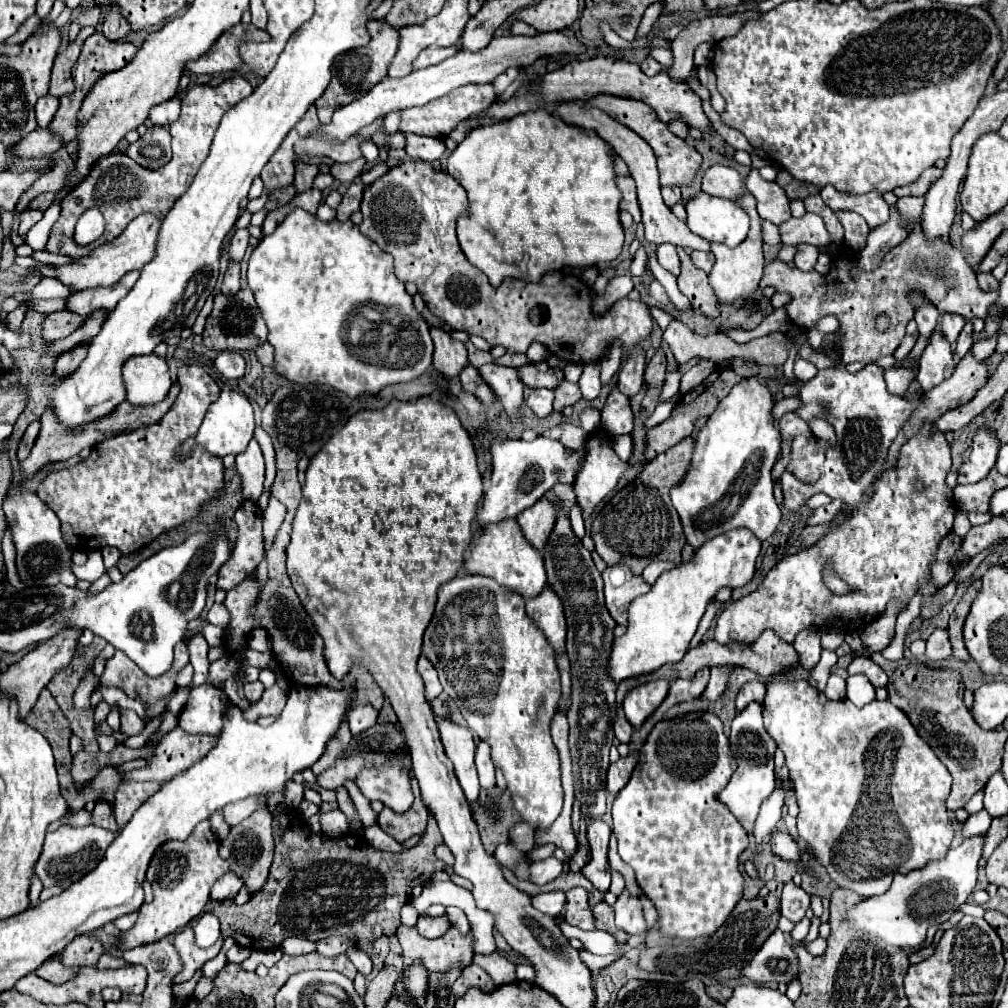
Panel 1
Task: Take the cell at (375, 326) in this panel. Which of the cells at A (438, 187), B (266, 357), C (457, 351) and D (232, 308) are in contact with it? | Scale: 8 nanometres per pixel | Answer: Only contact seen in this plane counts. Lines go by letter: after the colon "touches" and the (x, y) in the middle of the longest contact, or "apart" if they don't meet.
A: touches (382, 250)
B: touches (274, 352)
C: touches (433, 347)
D: touches (260, 311)

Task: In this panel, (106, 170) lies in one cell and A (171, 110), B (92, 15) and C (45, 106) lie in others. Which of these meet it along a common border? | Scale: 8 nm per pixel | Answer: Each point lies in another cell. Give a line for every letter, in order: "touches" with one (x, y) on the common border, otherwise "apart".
A: touches (180, 110)
B: apart
C: apart

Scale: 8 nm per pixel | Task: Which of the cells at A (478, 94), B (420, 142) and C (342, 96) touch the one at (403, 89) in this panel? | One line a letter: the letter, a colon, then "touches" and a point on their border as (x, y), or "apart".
A: touches (447, 94)
B: apart
C: touches (352, 101)

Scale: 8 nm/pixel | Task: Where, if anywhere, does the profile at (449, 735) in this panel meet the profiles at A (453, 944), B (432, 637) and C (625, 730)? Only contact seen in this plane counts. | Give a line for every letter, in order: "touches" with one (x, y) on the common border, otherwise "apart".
A: apart
B: touches (471, 729)
C: apart

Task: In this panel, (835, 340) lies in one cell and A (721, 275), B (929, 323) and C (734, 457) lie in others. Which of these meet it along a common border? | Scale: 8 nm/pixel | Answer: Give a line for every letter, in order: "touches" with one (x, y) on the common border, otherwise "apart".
A: touches (762, 275)
B: touches (924, 298)
C: apart

